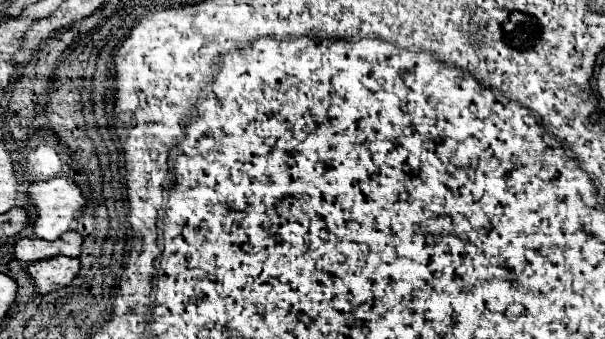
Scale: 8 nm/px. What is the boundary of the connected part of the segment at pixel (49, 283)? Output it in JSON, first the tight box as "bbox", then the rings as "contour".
{"bbox":[28,256,80,294],"contour":[[[68,256],[36,262],[28,266],[28,274],[36,280],[38,294],[48,294],[68,286],[78,276],[78,272],[80,272],[80,260]]]}

